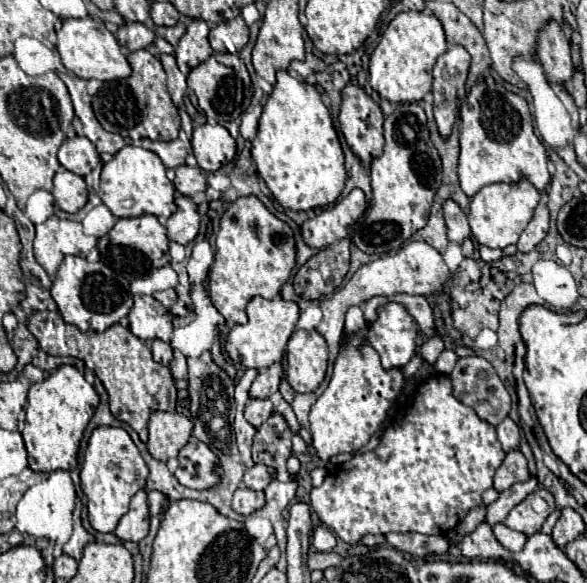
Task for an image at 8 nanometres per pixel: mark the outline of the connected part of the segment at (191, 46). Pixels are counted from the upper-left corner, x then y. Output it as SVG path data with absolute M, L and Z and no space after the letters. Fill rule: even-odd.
M192 20L186 28L186 34L180 38L176 46L176 60L182 74L188 74L192 68L208 60L212 56L212 48L208 42L208 24L204 20Z

